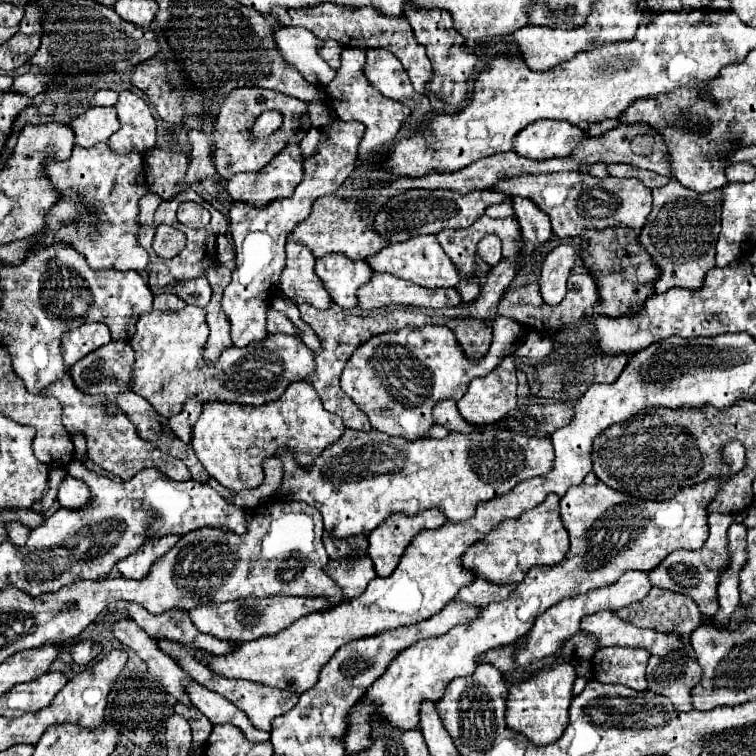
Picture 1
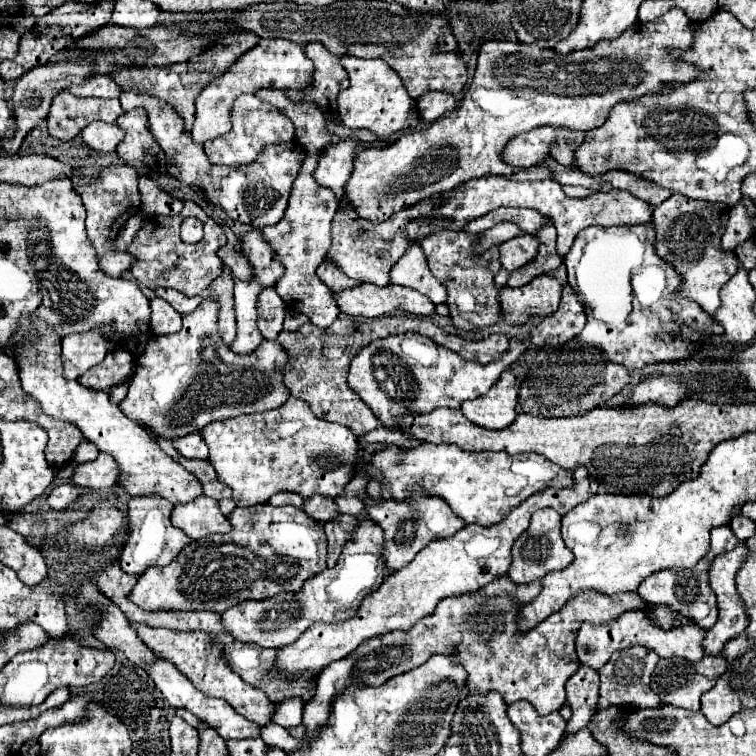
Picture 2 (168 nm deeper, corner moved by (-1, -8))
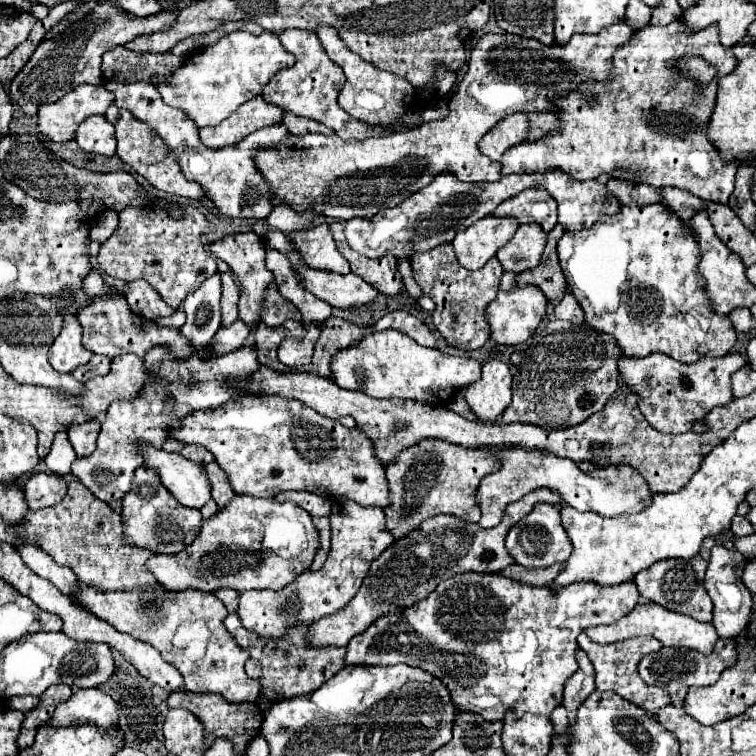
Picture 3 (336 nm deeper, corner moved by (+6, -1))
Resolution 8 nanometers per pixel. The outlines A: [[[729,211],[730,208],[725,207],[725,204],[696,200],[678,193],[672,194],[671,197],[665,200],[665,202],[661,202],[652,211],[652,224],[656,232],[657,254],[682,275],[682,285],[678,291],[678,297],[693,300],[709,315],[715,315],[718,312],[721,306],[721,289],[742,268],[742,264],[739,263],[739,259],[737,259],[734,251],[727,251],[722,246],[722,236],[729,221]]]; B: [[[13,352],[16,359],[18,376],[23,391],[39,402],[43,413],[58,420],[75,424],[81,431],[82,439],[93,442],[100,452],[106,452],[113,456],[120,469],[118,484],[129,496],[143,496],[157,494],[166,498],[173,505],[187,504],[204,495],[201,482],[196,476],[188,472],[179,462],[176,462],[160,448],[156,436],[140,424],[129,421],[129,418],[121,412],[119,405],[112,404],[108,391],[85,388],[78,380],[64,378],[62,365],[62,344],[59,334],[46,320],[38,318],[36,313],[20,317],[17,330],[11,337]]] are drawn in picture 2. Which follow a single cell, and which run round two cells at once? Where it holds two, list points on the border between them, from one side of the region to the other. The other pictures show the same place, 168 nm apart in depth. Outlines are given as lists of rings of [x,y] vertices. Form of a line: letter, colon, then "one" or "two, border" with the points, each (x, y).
A: one
B: one

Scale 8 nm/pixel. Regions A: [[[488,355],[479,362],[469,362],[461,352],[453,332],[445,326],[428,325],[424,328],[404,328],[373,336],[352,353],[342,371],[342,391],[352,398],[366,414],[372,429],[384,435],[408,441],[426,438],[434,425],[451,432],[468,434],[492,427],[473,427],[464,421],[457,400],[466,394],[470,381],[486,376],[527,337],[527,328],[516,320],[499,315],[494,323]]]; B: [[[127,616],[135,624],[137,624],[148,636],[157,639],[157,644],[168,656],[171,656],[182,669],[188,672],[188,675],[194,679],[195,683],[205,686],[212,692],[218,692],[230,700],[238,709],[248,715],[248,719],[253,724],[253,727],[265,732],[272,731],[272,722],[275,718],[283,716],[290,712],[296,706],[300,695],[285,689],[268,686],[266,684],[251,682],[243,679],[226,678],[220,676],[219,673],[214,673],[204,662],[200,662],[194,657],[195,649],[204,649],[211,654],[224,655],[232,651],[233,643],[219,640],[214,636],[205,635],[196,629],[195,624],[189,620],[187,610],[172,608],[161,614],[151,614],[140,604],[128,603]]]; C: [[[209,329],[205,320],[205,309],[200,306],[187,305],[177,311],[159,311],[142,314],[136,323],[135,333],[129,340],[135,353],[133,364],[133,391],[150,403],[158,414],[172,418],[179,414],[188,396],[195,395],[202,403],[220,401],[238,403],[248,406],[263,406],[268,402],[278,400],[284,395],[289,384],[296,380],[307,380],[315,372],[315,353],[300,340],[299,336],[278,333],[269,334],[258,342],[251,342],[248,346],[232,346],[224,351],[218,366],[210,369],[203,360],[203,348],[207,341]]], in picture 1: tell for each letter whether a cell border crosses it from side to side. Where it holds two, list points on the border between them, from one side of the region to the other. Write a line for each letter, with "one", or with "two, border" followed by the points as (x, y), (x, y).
A: two, border (456, 401), (450, 398), (444, 399), (432, 409), (435, 424)
B: two, border (157, 639), (169, 639), (194, 649)
C: one

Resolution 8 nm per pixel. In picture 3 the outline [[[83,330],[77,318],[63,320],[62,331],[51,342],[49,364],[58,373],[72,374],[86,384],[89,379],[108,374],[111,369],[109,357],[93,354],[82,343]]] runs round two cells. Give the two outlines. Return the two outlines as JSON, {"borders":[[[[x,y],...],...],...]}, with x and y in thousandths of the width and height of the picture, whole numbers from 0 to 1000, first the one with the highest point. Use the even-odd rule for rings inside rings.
{"borders":[[[[102,421],[83,423],[82,438],[67,452],[65,481],[77,493],[94,495],[102,485],[115,483],[122,468],[108,454],[110,437]]],[[[122,468],[122,474],[116,478],[115,483],[102,485],[94,495],[99,501],[103,501],[103,504],[114,508],[118,501],[143,495],[146,488],[147,476],[144,472]]]]}

